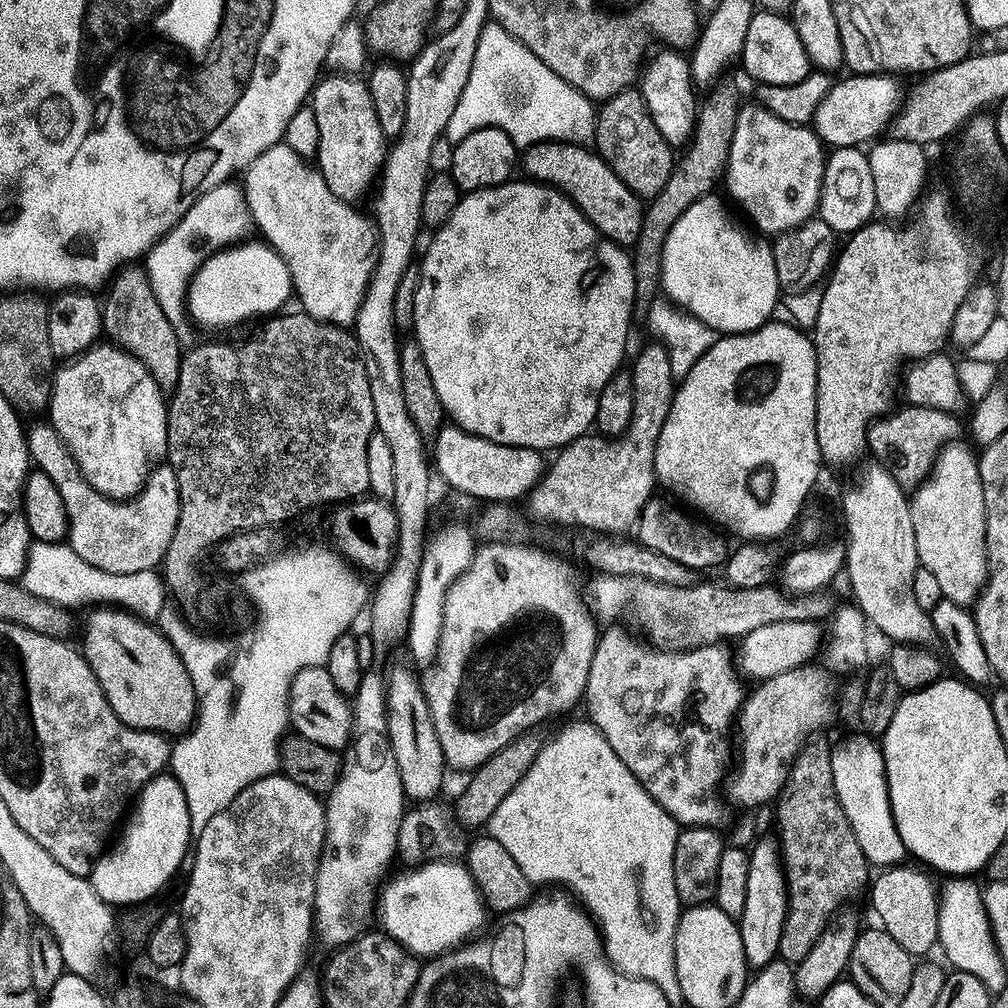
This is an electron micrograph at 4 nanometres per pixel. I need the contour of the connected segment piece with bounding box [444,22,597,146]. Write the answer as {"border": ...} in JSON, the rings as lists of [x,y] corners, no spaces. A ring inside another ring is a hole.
{"border":[[[492,22],[482,30],[478,50],[474,50],[474,66],[470,66],[470,78],[466,78],[466,90],[462,90],[462,98],[458,98],[454,114],[450,114],[444,136],[455,142],[479,128],[500,128],[510,134],[517,146],[543,140],[570,140],[573,144],[587,145],[596,135],[596,113],[593,101],[558,78],[542,58],[533,56],[532,51],[515,40],[502,25]]]}

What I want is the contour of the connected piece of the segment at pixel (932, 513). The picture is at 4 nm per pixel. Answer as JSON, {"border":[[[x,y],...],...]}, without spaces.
{"border":[[[964,442],[945,444],[941,448],[928,476],[911,493],[910,507],[916,549],[920,555],[919,563],[934,574],[943,599],[955,604],[971,605],[984,591],[984,586],[988,582],[988,555],[984,549],[986,522],[984,521],[984,495],[980,481],[980,465],[974,452],[972,456],[971,450],[964,445]]]}

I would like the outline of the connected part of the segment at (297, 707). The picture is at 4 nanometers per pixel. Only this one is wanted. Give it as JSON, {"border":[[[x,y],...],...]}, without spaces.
{"border":[[[327,667],[307,668],[292,680],[292,689],[288,692],[288,718],[295,735],[304,736],[318,746],[335,750],[344,750],[352,739],[352,705],[349,697],[342,695],[338,686],[330,678]]]}

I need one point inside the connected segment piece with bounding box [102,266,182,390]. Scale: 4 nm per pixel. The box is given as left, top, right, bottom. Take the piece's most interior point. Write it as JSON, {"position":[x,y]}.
{"position":[133,320]}

